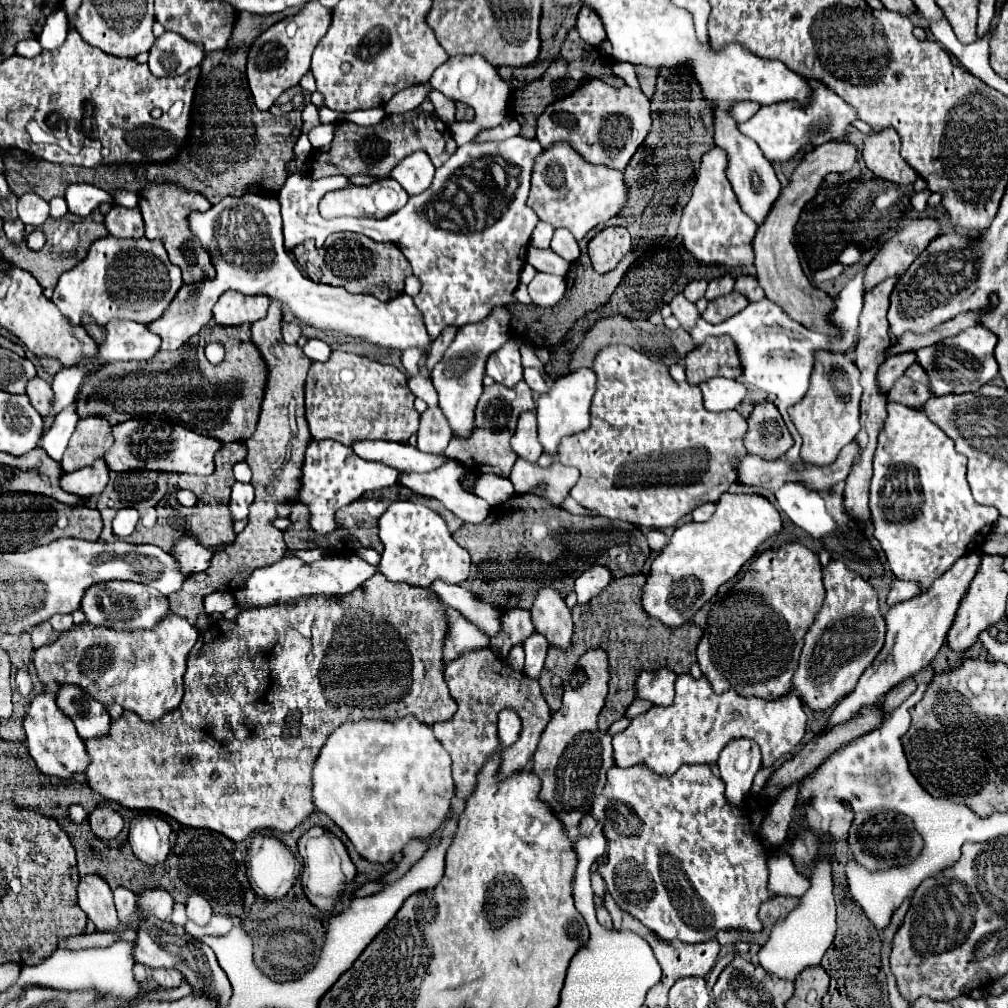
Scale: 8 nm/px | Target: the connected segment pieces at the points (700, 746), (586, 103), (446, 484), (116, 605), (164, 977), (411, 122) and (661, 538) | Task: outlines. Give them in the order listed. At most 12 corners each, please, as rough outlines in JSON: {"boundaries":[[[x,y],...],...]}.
{"boundaries":[[[676,677],[668,707],[612,737],[618,767],[670,777],[754,739],[762,767],[806,733],[796,693],[714,693]],[[588,81],[538,119],[540,145],[622,169],[650,131],[640,89]],[[464,465],[400,475],[398,483],[439,500],[463,522],[481,523],[491,507],[462,489]],[[134,581],[92,585],[80,601],[86,621],[150,629],[168,601]],[[152,969],[152,979],[162,989],[180,987],[176,969]],[[424,99],[380,125],[340,123],[310,177],[370,175],[426,151],[434,167],[458,149]],[[658,529],[648,531],[652,551],[662,551],[668,543],[666,535]]]}

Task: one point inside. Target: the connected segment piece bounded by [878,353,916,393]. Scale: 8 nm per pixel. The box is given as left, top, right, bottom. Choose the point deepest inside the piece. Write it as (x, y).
(893, 367)

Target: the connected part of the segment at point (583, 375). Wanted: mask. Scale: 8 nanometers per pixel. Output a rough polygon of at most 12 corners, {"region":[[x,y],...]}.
{"region":[[578,369],[538,397],[538,439],[552,459],[590,425],[596,373]]}

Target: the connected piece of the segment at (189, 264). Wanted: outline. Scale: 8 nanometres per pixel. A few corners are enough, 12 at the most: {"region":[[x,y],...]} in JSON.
{"region":[[150,185],[140,211],[186,285],[216,275],[186,217],[206,211],[200,193]]}

